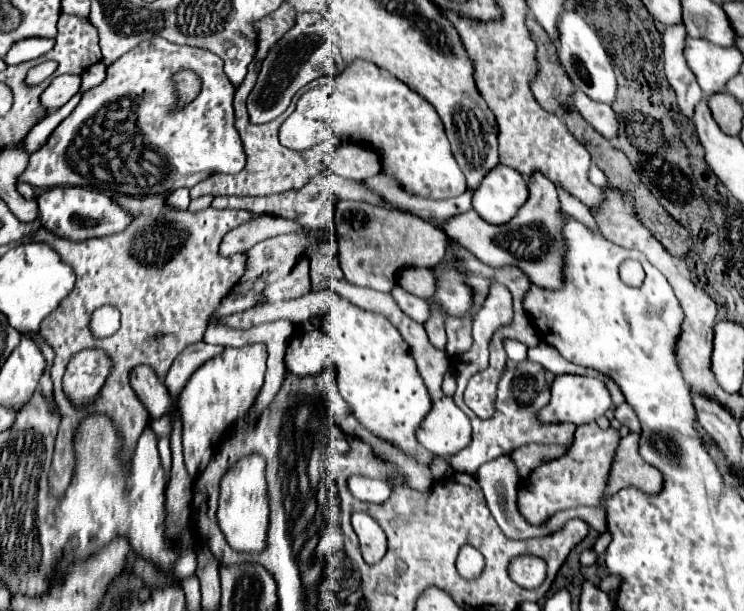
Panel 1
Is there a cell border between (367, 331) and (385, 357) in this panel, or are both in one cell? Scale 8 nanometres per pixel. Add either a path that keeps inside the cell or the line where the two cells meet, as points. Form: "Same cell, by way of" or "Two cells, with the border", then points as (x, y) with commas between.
Same cell, by way of (371, 345)

